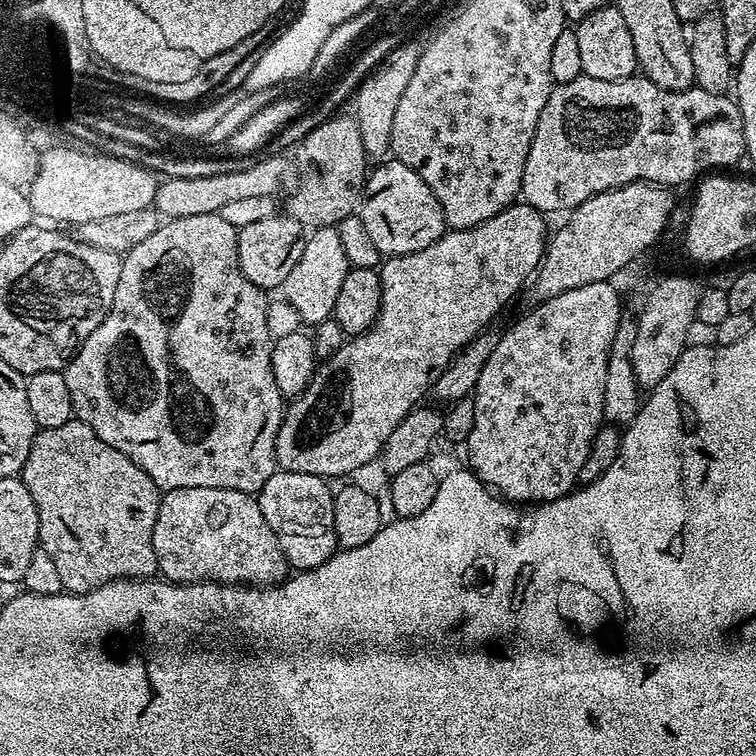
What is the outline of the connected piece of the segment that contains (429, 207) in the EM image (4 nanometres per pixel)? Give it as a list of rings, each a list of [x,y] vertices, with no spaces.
[[[395,158],[377,163],[376,168],[367,173],[364,182],[364,195],[358,205],[358,215],[362,218],[374,246],[385,257],[405,256],[426,250],[439,236],[444,235],[446,225],[442,206],[438,198],[418,178],[410,166]]]

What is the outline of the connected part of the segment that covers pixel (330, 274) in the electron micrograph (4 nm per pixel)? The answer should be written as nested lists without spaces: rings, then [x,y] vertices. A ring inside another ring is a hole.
[[[335,227],[315,229],[305,239],[302,258],[298,258],[298,262],[294,262],[294,270],[290,270],[290,274],[286,274],[282,285],[283,299],[297,312],[299,319],[305,325],[306,323],[309,326],[321,324],[323,320],[329,319],[335,313],[338,290],[342,290],[342,282],[346,278],[349,267],[346,250],[342,250],[342,238],[338,238]]]

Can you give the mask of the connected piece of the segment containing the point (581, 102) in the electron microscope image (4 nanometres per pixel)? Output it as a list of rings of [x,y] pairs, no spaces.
[[[581,74],[574,78],[574,82],[557,84],[553,87],[550,98],[546,98],[546,106],[542,106],[542,114],[538,118],[538,126],[534,130],[534,138],[530,142],[530,154],[526,154],[526,166],[520,183],[520,196],[523,203],[539,212],[551,214],[551,212],[571,213],[582,202],[586,202],[591,196],[597,196],[608,192],[612,188],[621,188],[627,184],[643,182],[657,186],[673,186],[672,184],[684,184],[687,180],[695,181],[696,172],[707,173],[709,170],[724,170],[727,164],[736,164],[745,159],[744,151],[744,123],[740,107],[731,95],[722,92],[702,90],[695,86],[684,88],[681,92],[667,92],[662,90],[649,76],[633,74],[621,80],[603,80],[602,78],[590,78]]]

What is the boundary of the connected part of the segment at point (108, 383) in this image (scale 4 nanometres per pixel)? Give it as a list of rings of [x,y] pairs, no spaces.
[[[219,212],[190,214],[190,218],[165,219],[150,234],[138,242],[121,259],[118,286],[114,286],[114,302],[102,318],[100,325],[80,343],[76,355],[63,369],[66,390],[70,390],[70,402],[75,419],[81,420],[102,442],[122,450],[126,458],[133,460],[144,473],[164,492],[179,488],[221,488],[249,494],[259,493],[260,487],[278,470],[276,462],[276,435],[286,411],[285,397],[280,395],[272,373],[272,345],[267,330],[269,297],[265,289],[254,286],[242,274],[238,262],[238,230],[226,222]]]

